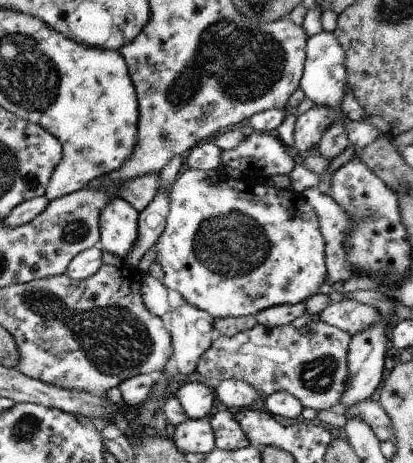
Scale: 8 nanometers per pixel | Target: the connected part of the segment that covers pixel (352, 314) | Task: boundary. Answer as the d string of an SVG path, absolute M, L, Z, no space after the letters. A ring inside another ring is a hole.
M344 299L329 304L320 313L319 321L346 331L352 336L367 329L381 318L379 311L373 306L361 304L357 300Z

